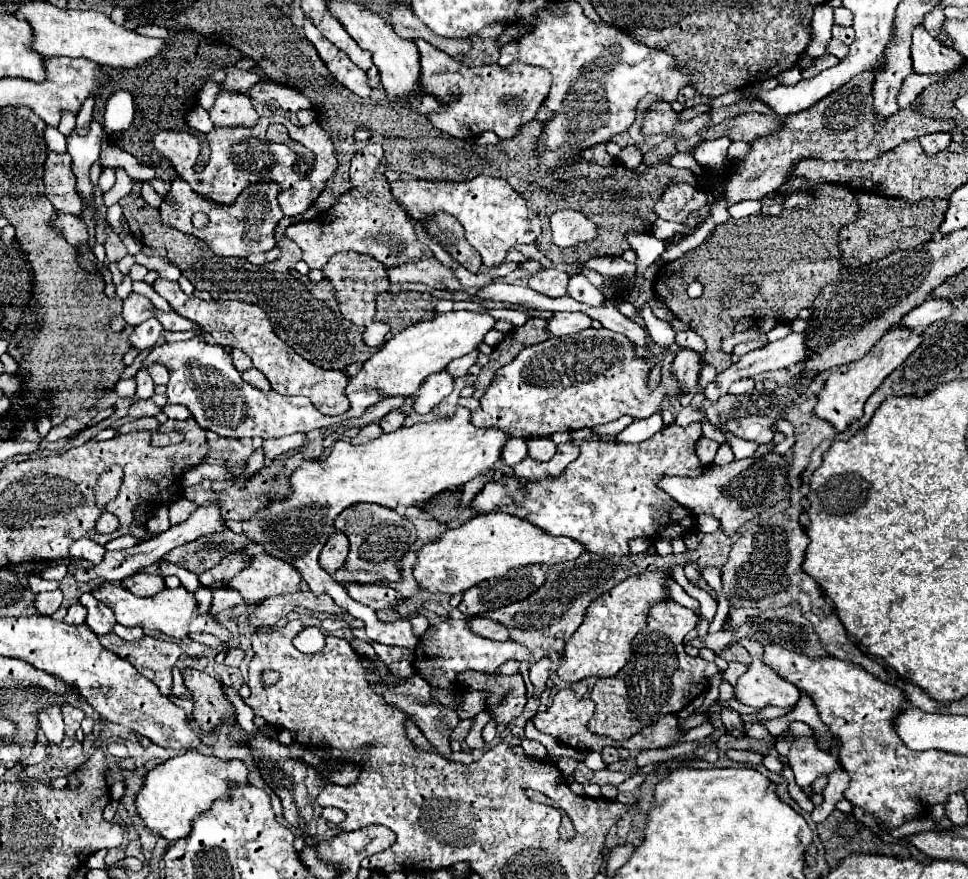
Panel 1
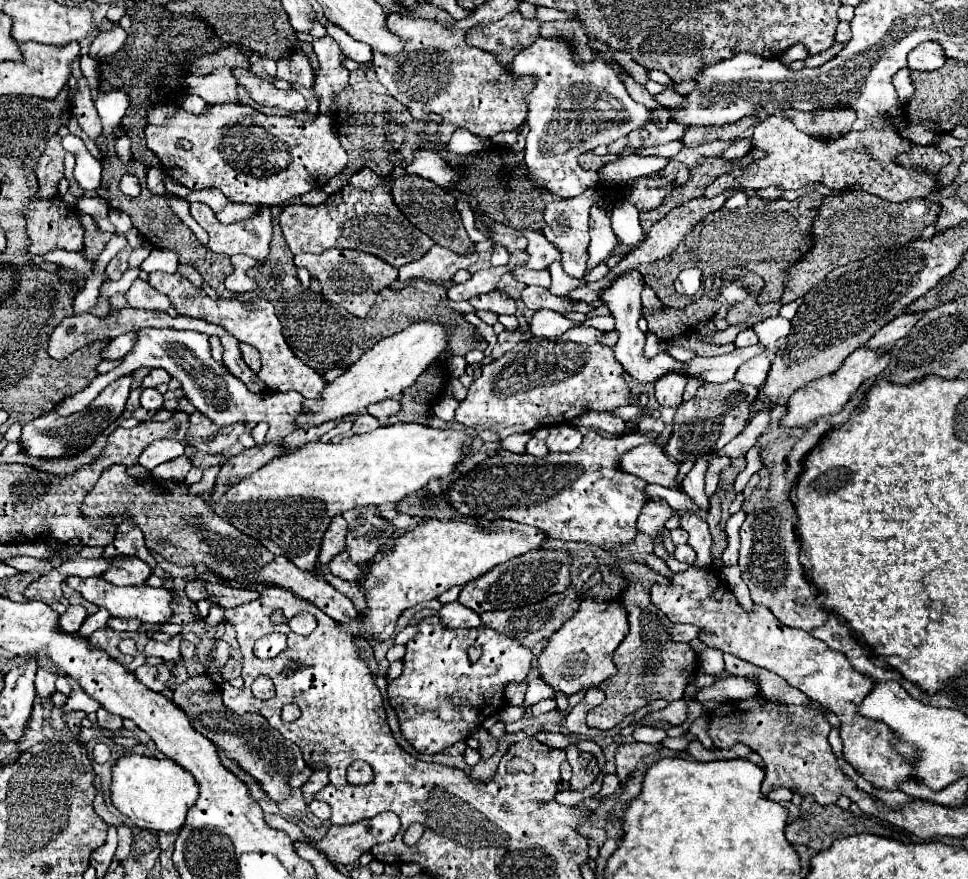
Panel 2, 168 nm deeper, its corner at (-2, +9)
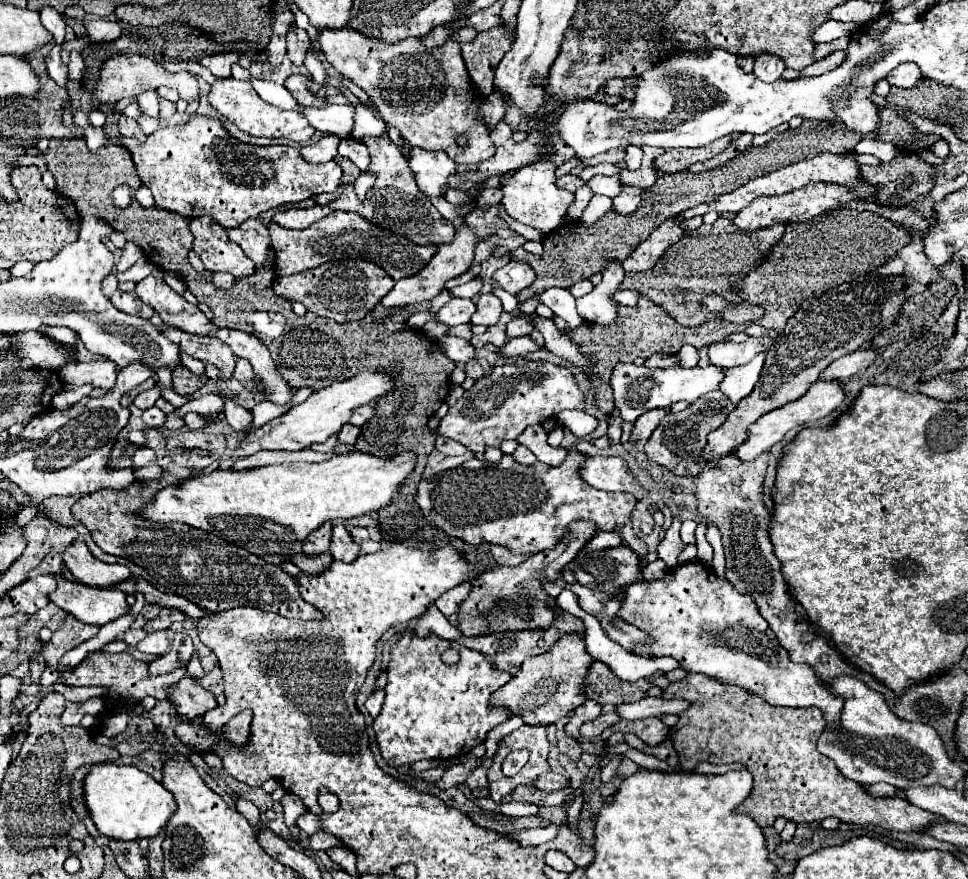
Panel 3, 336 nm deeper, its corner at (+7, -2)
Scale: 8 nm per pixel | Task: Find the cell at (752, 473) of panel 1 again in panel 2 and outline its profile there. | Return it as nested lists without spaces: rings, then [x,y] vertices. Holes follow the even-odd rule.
[[[641,444],[639,448],[631,448],[631,452],[623,454],[621,468],[647,480],[649,484],[683,490],[679,482],[679,464],[669,460],[663,446]]]

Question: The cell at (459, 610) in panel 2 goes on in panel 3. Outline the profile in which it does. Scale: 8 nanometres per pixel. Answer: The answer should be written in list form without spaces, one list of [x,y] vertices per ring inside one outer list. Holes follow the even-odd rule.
[[[430,605],[428,611],[422,617],[418,617],[418,621],[414,625],[414,633],[416,635],[432,635],[432,633],[436,633],[438,637],[448,639],[448,641],[458,641],[462,637],[460,629],[450,625],[448,619],[440,613],[440,609],[436,605]]]

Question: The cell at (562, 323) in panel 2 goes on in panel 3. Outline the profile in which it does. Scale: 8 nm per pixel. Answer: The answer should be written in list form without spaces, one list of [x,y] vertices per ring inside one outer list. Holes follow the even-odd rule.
[[[516,337],[516,339],[510,339],[504,347],[502,347],[502,357],[506,359],[516,359],[516,357],[524,357],[526,353],[532,353],[532,351],[538,351],[540,347],[528,337]]]

